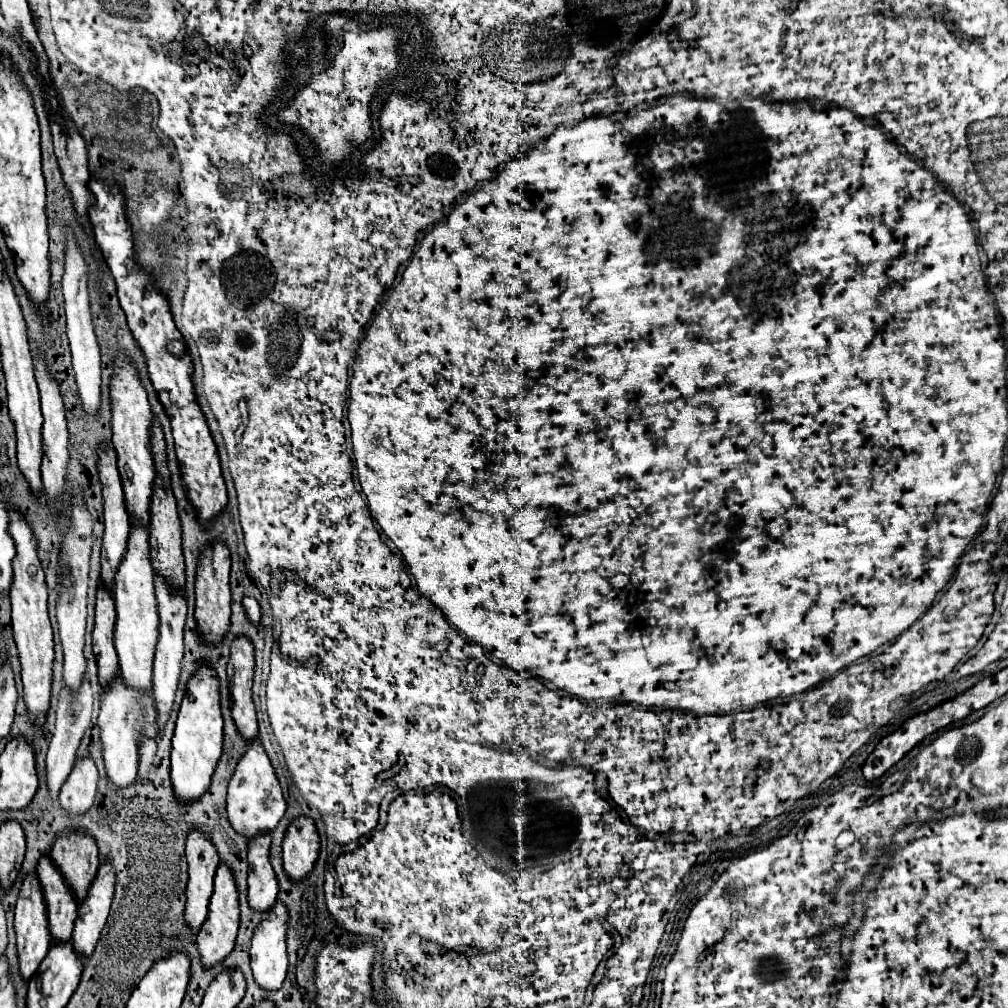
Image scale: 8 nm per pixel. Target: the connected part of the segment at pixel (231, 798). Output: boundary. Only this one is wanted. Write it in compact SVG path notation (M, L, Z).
M252 739L248 743L246 753L240 757L228 785L228 819L240 835L254 837L262 831L272 831L278 825L278 821L284 817L284 811L286 811L286 801L282 795L282 787L276 779L274 767L260 741Z

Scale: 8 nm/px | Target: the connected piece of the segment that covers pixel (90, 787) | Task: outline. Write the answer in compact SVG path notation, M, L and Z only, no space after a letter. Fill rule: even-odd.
M92 757L76 759L72 773L64 781L64 787L60 789L60 803L68 815L80 815L86 813L96 795L98 787L98 769Z

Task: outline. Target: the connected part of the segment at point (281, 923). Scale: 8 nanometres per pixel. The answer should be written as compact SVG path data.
M276 901L276 905L266 913L266 919L262 919L252 937L250 957L254 979L266 991L278 991L286 977L286 929L288 909L284 907L284 903Z

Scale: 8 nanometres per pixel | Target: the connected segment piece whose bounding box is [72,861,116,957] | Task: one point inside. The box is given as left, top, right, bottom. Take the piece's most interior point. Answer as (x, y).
(92, 914)

